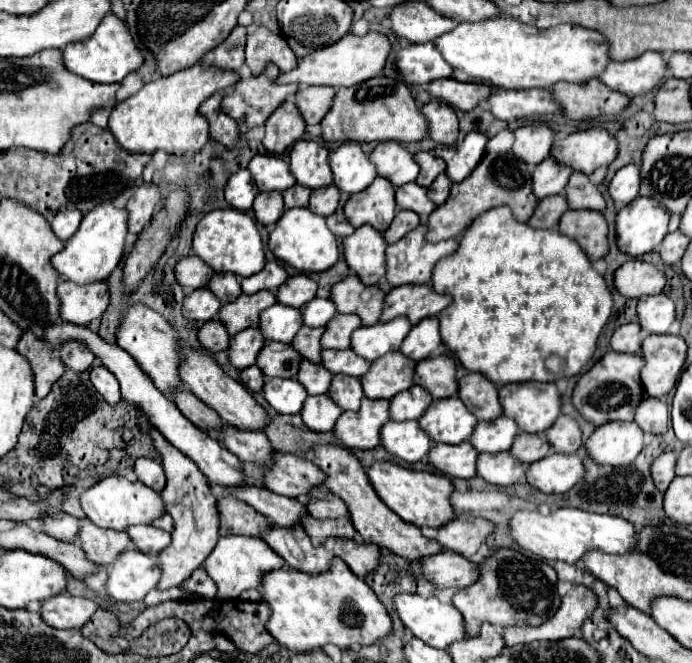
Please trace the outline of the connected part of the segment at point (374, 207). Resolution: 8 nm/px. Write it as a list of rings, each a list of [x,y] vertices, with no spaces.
[[[376,177],[368,189],[352,195],[344,205],[344,215],[350,225],[372,225],[384,233],[396,215],[394,187],[384,177]]]

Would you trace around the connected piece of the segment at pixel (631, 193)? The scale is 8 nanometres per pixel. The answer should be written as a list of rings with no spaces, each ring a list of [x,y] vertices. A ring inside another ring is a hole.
[[[626,165],[620,171],[616,171],[614,179],[608,185],[608,193],[616,203],[630,203],[638,197],[640,189],[640,167],[638,165]]]

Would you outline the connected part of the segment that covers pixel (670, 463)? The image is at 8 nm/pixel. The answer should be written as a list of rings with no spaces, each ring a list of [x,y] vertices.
[[[662,453],[660,457],[656,457],[656,461],[652,463],[650,471],[652,471],[652,479],[658,491],[666,491],[670,481],[676,477],[674,473],[674,465],[676,465],[676,453]]]

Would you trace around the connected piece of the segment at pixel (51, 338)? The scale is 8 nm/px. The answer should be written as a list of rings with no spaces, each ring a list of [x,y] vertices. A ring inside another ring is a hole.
[[[54,323],[54,325],[50,325],[50,327],[44,329],[44,341],[50,343],[52,347],[60,347],[60,343],[70,341],[70,339],[78,339],[78,341],[86,343],[86,345],[92,349],[92,353],[104,363],[104,367],[108,367],[108,369],[116,375],[116,379],[118,379],[118,383],[120,383],[120,387],[122,387],[122,389],[120,389],[120,391],[122,391],[122,397],[124,397],[128,403],[134,403],[136,407],[140,407],[140,409],[150,417],[152,425],[154,425],[176,449],[180,449],[186,457],[190,457],[190,459],[198,465],[198,469],[210,479],[212,485],[218,485],[218,487],[224,487],[224,489],[228,489],[228,487],[232,487],[232,485],[234,485],[234,487],[244,485],[244,467],[242,467],[242,461],[236,459],[226,447],[222,447],[222,445],[220,445],[216,439],[212,439],[208,433],[196,429],[196,427],[178,411],[178,407],[176,407],[172,401],[168,401],[168,399],[150,383],[150,377],[148,377],[142,369],[138,369],[136,361],[134,361],[124,349],[120,349],[118,345],[106,343],[98,333],[94,333],[94,331],[88,329],[88,327],[80,327],[80,325]]]

